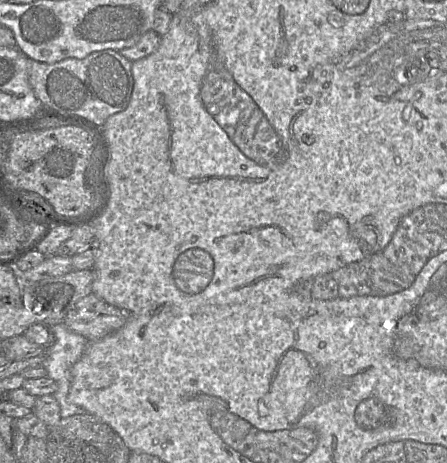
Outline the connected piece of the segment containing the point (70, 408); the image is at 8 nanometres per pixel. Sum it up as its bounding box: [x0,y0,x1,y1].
[42,322,88,418]

